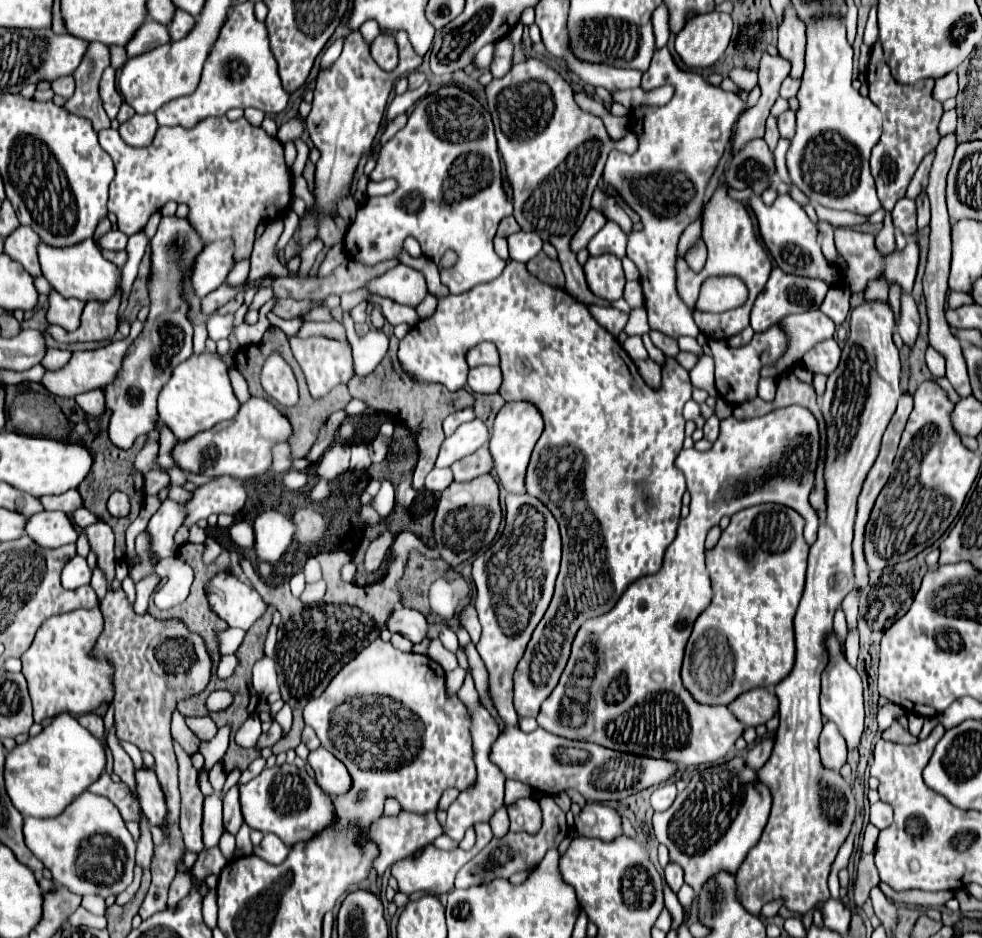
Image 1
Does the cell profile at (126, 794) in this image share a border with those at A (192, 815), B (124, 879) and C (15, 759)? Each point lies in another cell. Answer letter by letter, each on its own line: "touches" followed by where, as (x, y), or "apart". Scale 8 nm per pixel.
A: apart
B: touches (109, 801)
C: touches (96, 781)

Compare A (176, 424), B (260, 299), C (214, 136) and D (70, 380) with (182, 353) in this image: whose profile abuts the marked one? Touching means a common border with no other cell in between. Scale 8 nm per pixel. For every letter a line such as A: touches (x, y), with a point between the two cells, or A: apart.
A: touches (165, 383)
B: apart
C: touches (196, 229)
D: touches (131, 343)

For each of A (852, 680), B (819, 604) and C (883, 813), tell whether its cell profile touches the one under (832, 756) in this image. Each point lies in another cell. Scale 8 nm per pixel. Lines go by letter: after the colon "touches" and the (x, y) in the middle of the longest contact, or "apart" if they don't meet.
A: touches (839, 733)
B: touches (819, 752)
C: apart

